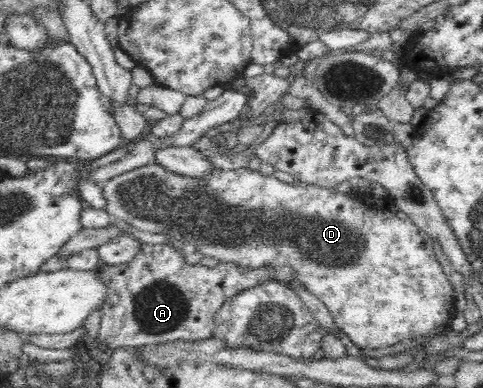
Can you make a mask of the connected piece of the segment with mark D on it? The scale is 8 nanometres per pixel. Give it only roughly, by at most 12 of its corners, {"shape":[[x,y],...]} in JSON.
{"shape":[[157,163],[105,210],[323,301],[361,349],[456,312],[391,196]]}

